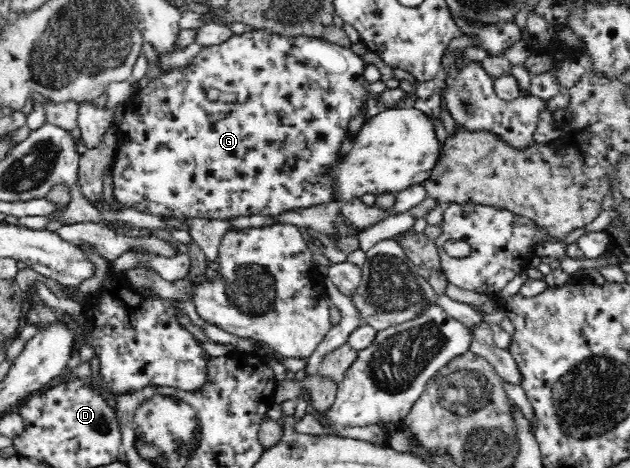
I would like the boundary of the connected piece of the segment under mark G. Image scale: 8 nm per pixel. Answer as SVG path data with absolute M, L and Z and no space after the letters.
M236 29L233 35L215 46L204 47L202 51L186 66L168 70L148 82L145 87L134 91L129 99L123 102L123 114L117 126L117 151L115 162L112 164L112 179L114 184L114 202L120 208L134 209L152 216L162 218L176 218L176 220L190 220L190 218L206 218L208 220L232 220L240 216L254 216L261 214L274 217L287 213L288 210L312 208L312 206L327 205L337 202L339 191L336 186L335 169L342 156L342 142L348 138L348 124L356 116L360 116L370 100L368 81L364 70L366 62L362 56L351 48L332 44L323 37L307 37L270 33L266 30L250 32Z

